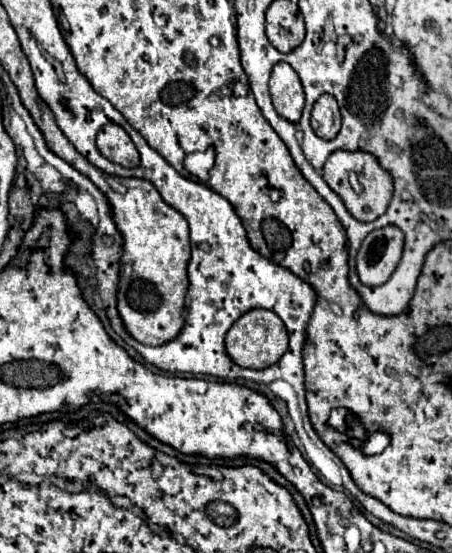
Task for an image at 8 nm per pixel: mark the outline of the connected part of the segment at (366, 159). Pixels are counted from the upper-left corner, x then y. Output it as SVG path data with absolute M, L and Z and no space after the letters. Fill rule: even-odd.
M344 150L334 152L326 160L326 164L322 168L322 178L342 198L342 202L348 208L348 212L356 220L360 220L360 222L372 222L378 216L382 216L386 212L386 208L388 208L388 202L390 202L390 196L392 196L392 178L390 178L390 174L386 170L380 168L380 164L368 152L344 152ZM348 172L356 172L358 174L358 180L364 186L362 194L356 194L350 188L350 184L348 184Z

